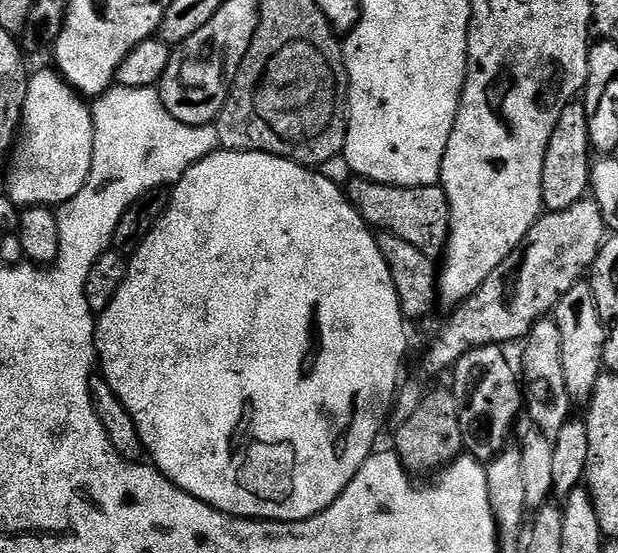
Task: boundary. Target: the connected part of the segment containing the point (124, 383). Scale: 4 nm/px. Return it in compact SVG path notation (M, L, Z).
M223 149L213 151L211 155L207 155L193 167L189 167L188 172L171 188L168 207L164 214L160 216L156 226L150 229L150 233L142 241L142 245L137 251L131 252L126 281L122 281L122 289L118 289L118 293L114 293L114 301L110 301L108 308L99 312L96 319L94 351L98 356L99 374L103 375L104 380L110 385L110 389L114 389L118 401L122 401L122 405L126 405L130 417L134 417L134 425L138 429L151 466L161 471L175 487L182 489L190 497L202 501L207 507L213 507L215 511L234 515L238 519L297 523L303 519L313 519L316 515L322 514L327 507L334 505L334 501L338 501L338 497L346 489L346 485L350 485L350 481L354 481L358 469L362 469L364 462L374 453L374 448L377 446L377 444L375 445L376 438L379 437L384 422L386 424L389 422L398 384L401 382L401 380L399 381L400 366L403 365L404 354L408 351L408 335L404 332L406 320L400 308L398 293L394 289L394 277L390 277L390 269L378 249L373 228L369 227L364 218L353 209L347 194L341 188L339 191L326 176L320 174L324 173L303 167L301 163L291 163L289 159L283 159L277 155L267 155L257 151L225 151Z

